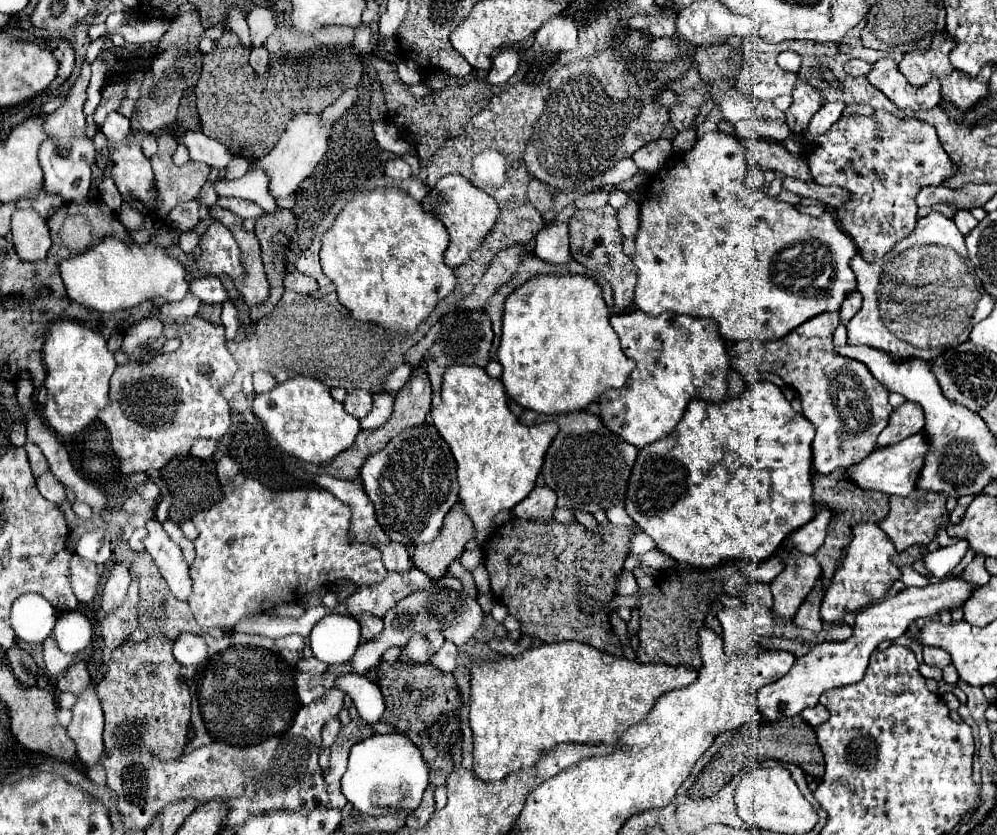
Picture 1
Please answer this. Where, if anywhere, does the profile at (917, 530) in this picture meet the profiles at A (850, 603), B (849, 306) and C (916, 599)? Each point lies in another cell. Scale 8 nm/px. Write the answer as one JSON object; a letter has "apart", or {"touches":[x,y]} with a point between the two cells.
{"A":{"touches":[888,537]},"B":"apart","C":"apart"}

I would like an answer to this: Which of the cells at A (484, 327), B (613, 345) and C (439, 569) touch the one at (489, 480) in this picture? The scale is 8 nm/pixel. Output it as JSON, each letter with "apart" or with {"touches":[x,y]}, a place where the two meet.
{"A":{"touches":[444,373]},"B":{"touches":[503,389]},"C":{"touches":[467,515]}}

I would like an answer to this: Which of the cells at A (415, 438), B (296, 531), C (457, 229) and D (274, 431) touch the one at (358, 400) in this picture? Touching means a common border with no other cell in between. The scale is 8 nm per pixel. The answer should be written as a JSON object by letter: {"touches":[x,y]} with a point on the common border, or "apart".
{"A":"apart","B":"apart","C":"apart","D":{"touches":[348,412]}}

